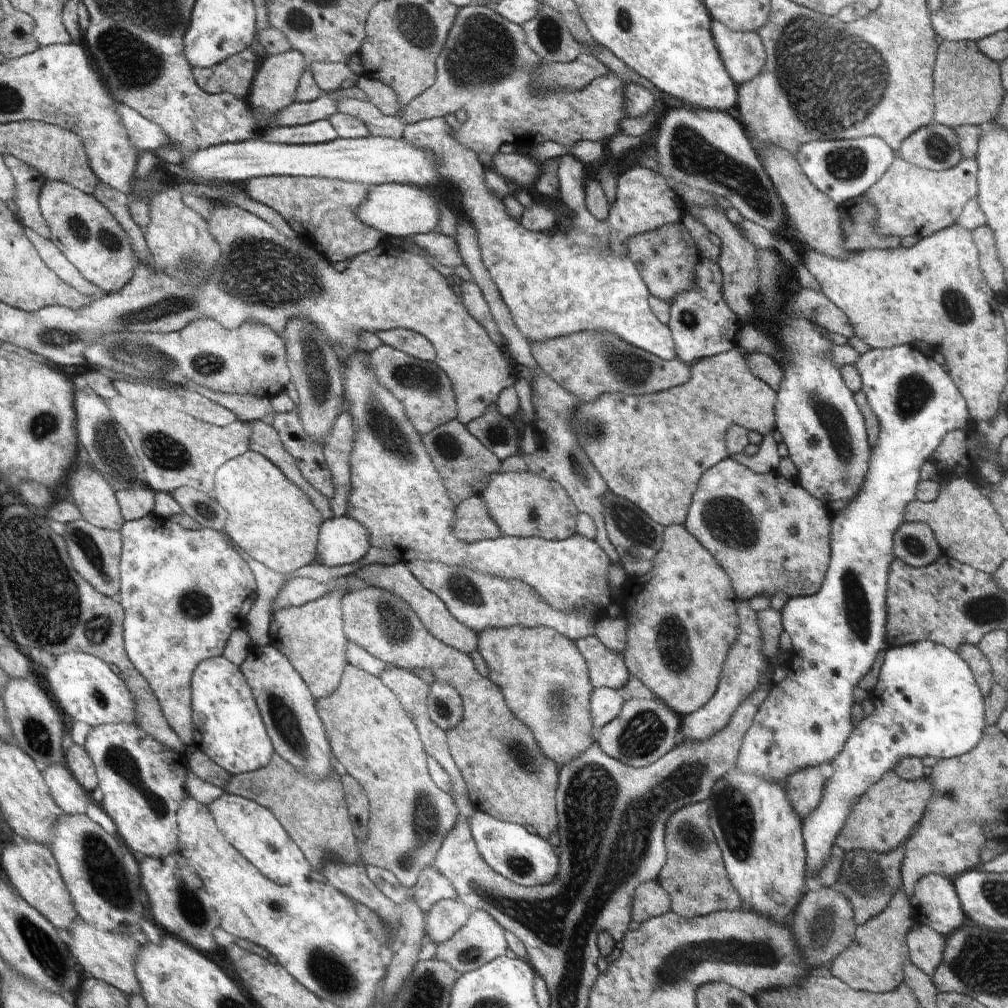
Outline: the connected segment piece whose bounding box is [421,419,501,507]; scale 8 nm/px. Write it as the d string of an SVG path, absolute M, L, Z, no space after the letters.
M457 419L450 420L450 422L446 422L446 424L438 426L435 430L432 430L432 432L422 435L421 440L422 444L424 444L426 454L428 454L432 460L432 464L434 464L434 468L436 468L436 471L440 474L440 478L442 478L442 484L449 489L446 494L448 494L450 502L452 502L455 507L473 495L480 495L482 486L486 484L486 478L488 478L490 474L494 474L494 472L501 472L501 461L472 436Z

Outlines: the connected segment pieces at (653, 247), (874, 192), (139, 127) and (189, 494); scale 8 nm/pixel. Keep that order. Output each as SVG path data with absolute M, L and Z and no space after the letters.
M683 223L668 224L651 232L634 234L626 248L628 258L636 266L649 294L660 300L672 302L674 296L696 286L696 267L702 256Z
M895 156L894 161L886 174L882 174L882 178L878 178L878 182L874 182L874 185L865 193L865 198L876 206L878 210L877 225L875 228L878 230L878 234L882 234L883 237L897 237L899 240L905 236L916 236L916 238L925 238L932 234L937 234L946 228L956 225L956 220L960 216L962 208L966 204L975 198L978 193L978 182L976 174L978 173L978 164L975 158L963 159L957 166L944 171L930 171L906 160L902 160L898 156Z
M114 104L114 112L120 116L128 138L130 138L130 146L134 146L136 150L154 151L156 148L172 146L173 141L170 136L166 136L166 132L162 127L150 120L146 120L144 116L135 112L132 108L124 104Z
M180 487L170 493L170 497L203 528L223 532L228 510L217 502L212 494L204 493L191 487Z

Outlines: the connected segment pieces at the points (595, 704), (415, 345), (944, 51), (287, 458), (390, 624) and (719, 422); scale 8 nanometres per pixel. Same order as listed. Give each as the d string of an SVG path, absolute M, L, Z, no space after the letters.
M602 687L593 690L590 696L590 720L596 731L618 717L625 701L624 695L612 688Z
M402 329L380 331L375 334L383 345L392 346L395 350L404 352L410 357L432 363L436 361L434 346L422 334Z
M944 41L939 45L936 54L936 61L933 71L934 86L934 123L958 128L958 126L976 125L986 126L995 120L998 115L998 108L1002 104L1005 91L1001 82L1001 71L999 64L990 60L982 54L976 46L976 41Z
M253 421L250 423L250 430L252 430L250 451L258 452L270 460L290 482L294 482L294 485L298 486L312 500L314 508L322 514L322 518L332 519L333 513L329 500L304 479L302 472L294 464L294 458L286 452L286 448L278 437L278 432L270 425L269 421Z
M362 588L362 590L350 591L342 598L341 610L343 632L347 640L356 642L370 656L374 656L385 664L406 671L430 668L434 680L446 681L458 692L463 701L462 721L453 730L446 731L447 742L450 756L462 774L468 797L477 811L506 823L515 823L522 827L532 825L536 829L537 836L545 840L548 840L548 834L557 832L559 823L555 799L561 768L556 762L546 758L546 754L542 754L532 732L524 726L524 722L514 716L514 712L506 705L500 688L492 680L478 673L471 656L466 656L430 636L414 610L396 594L390 594L386 590Z
M739 348L738 350L730 350L726 353L718 354L712 358L706 358L694 363L690 367L690 380L682 386L670 388L661 392L652 392L650 396L635 396L634 394L622 394L622 392L606 392L600 394L594 402L581 402L578 401L578 406L574 410L574 418L570 418L572 422L572 430L574 438L578 440L578 446L582 446L582 450L586 452L586 458L590 460L590 464L598 470L598 474L604 478L606 486L614 494L626 498L626 501L632 502L640 510L644 510L652 520L658 522L662 527L671 525L684 525L689 512L689 507L692 503L692 496L697 490L698 482L702 474L706 473L711 467L714 467L718 462L728 458L729 453L725 444L725 435L728 426L738 424L748 431L754 431L762 436L766 436L768 432L775 431L775 405L776 405L776 392L762 382L762 380L754 378L746 366L746 358L744 358L744 351Z

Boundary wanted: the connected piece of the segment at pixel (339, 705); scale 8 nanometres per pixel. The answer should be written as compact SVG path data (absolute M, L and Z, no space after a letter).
M348 664L338 688L330 696L318 699L315 706L333 758L342 772L352 776L362 786L369 801L368 838L364 842L358 841L362 863L388 870L402 888L412 890L420 870L433 866L442 840L461 820L458 806L450 796L450 776L434 758L425 754L412 720L402 710L398 698L378 677Z

